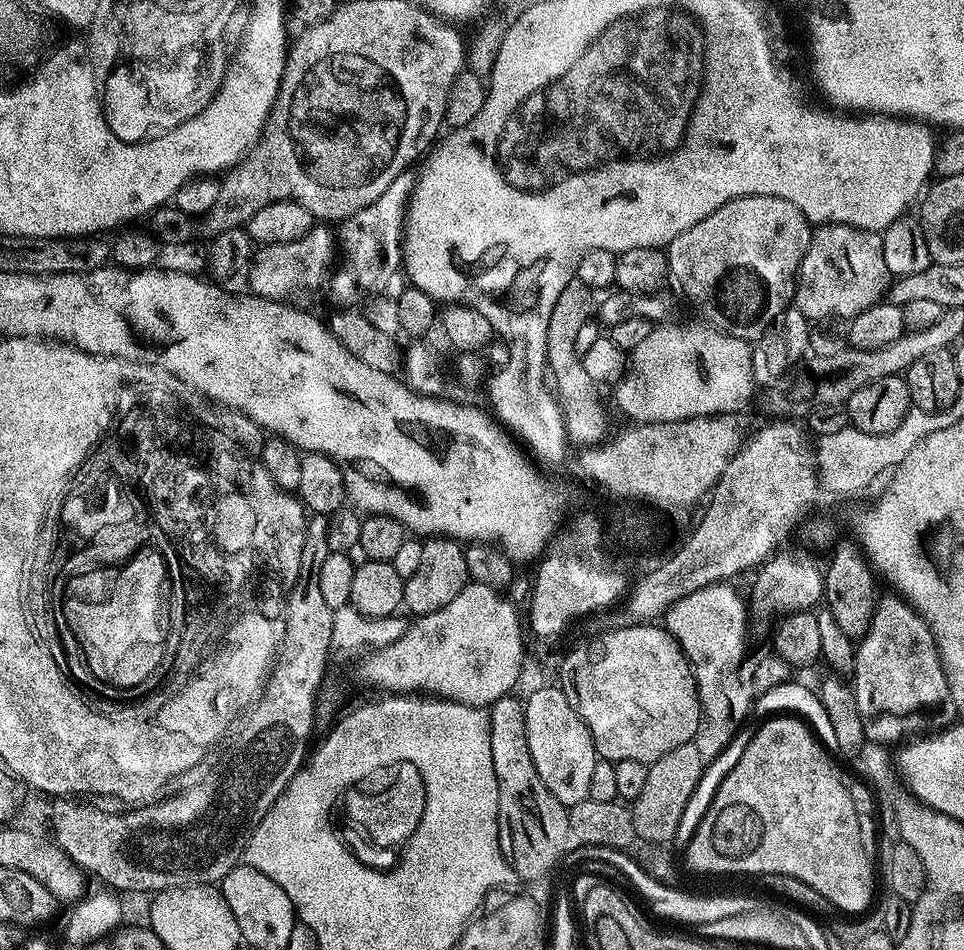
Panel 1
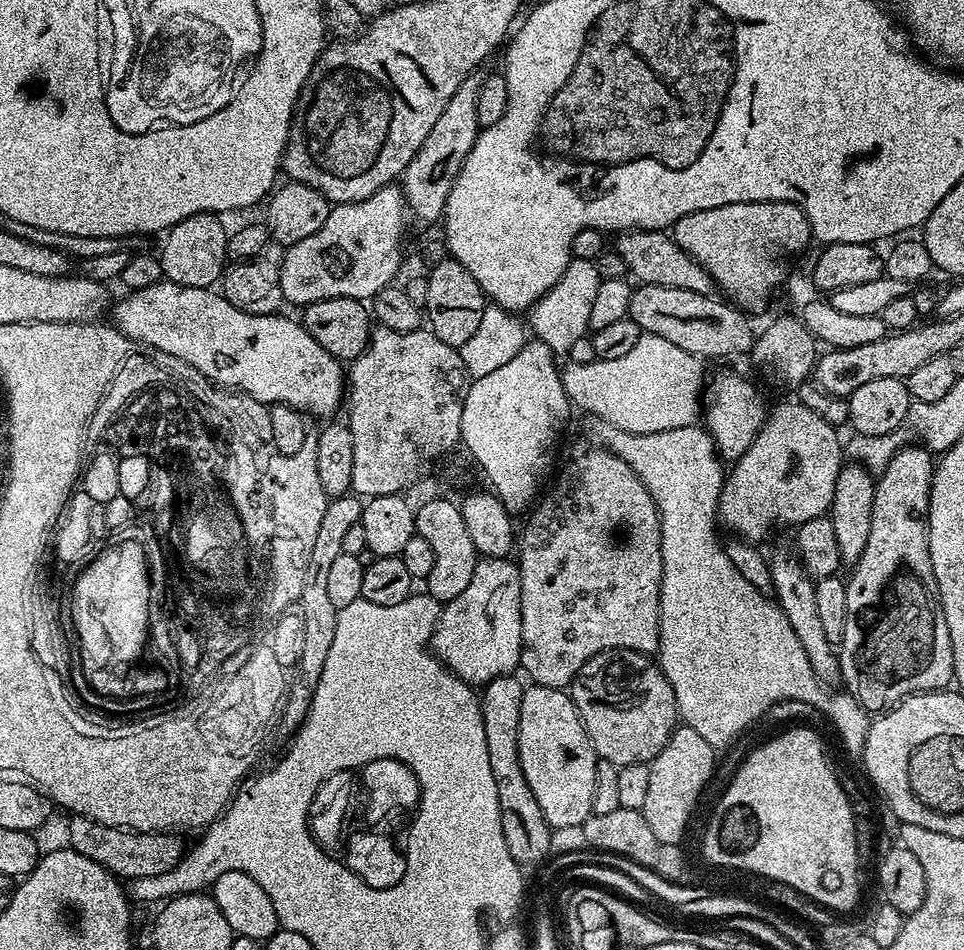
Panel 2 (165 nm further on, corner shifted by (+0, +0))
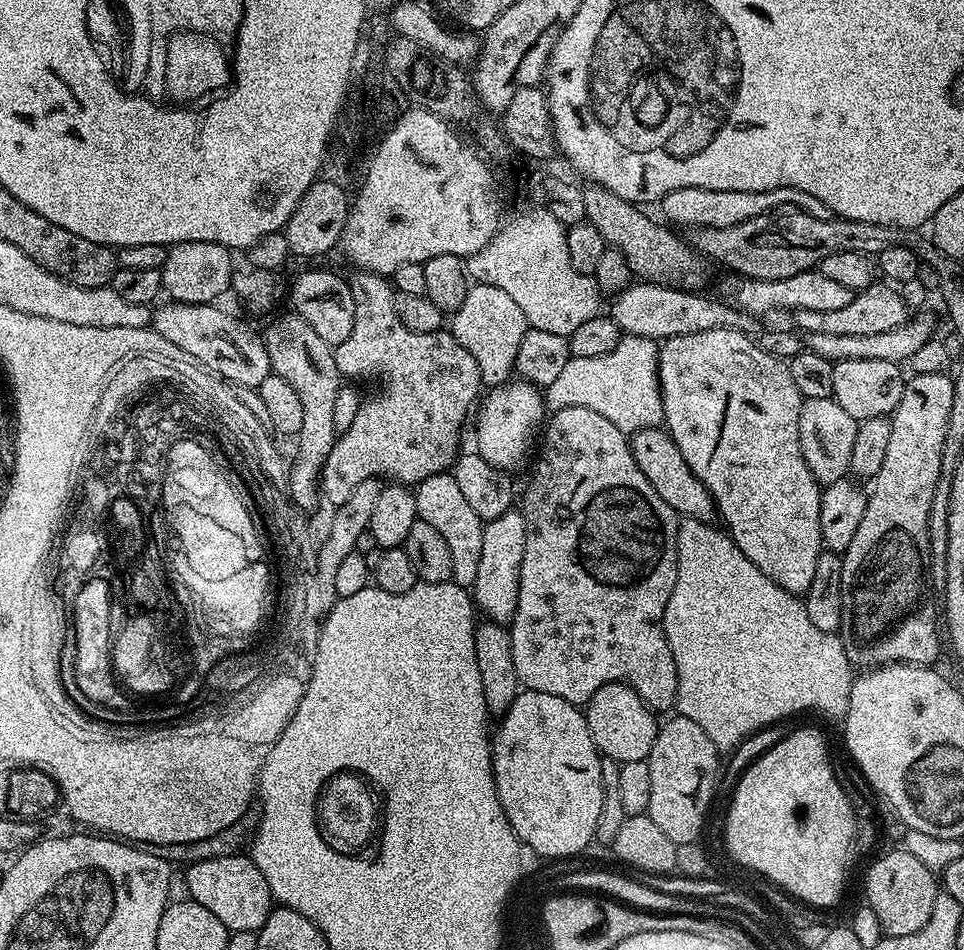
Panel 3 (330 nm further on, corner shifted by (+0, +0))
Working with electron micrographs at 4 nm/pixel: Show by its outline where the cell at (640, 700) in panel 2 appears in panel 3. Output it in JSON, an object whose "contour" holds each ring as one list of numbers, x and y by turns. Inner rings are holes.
{"contour":[[607,684,602,686,588,699,586,715,588,717,588,729,594,738,594,746,600,751,601,757,615,760,619,765,648,759,650,750,656,741,658,716,645,704,644,699,631,686,628,684]]}

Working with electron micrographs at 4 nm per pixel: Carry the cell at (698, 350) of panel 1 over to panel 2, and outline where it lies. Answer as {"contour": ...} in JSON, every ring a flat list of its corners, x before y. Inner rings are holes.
{"contour":[[642,334,622,358,593,360,590,364,569,363,562,372,569,401,589,417,613,424,634,434,691,428,702,412,705,361,691,356,682,346]]}

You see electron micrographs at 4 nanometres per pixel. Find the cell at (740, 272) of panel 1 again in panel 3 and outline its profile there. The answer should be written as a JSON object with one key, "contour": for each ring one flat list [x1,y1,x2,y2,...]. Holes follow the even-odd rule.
{"contour":[[683,188,666,194,658,202,659,215,669,225,684,224,685,229,694,227,728,227,737,226,747,219,758,218,766,214,772,208,789,204,804,210,806,214,814,218,830,219,832,212,826,206,826,202,818,202,814,194,806,194,802,190,793,188,779,188,778,190,766,190,765,192,751,192,750,190,702,190,701,188]]}

